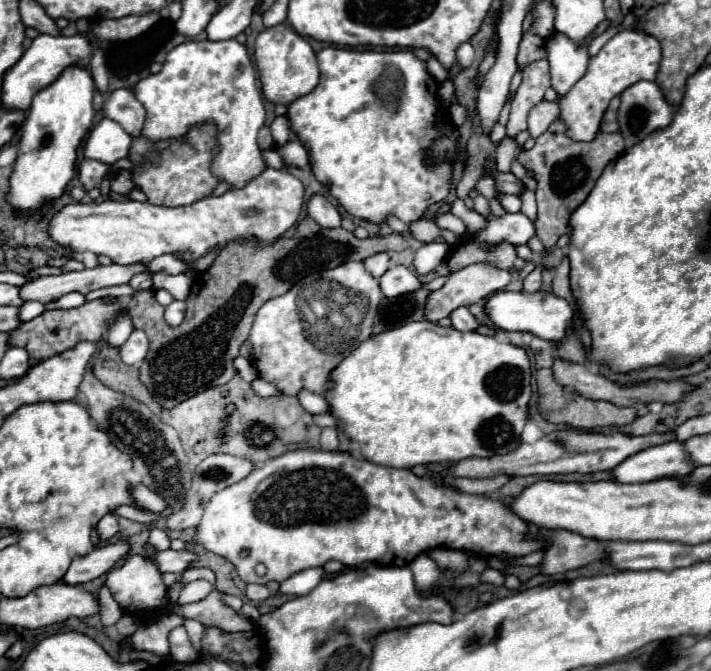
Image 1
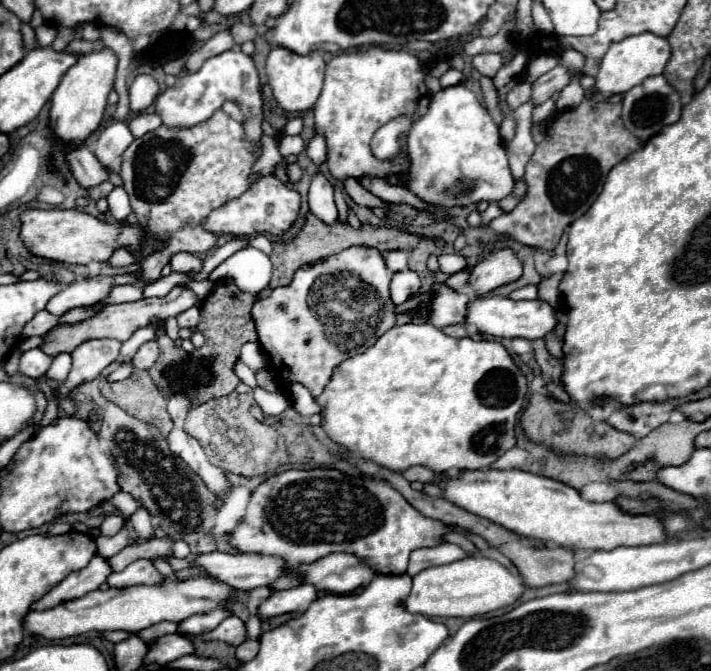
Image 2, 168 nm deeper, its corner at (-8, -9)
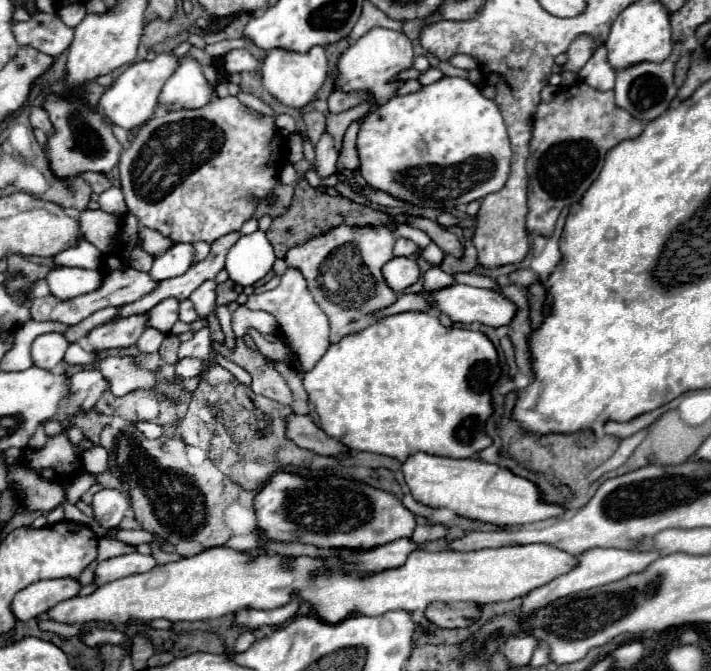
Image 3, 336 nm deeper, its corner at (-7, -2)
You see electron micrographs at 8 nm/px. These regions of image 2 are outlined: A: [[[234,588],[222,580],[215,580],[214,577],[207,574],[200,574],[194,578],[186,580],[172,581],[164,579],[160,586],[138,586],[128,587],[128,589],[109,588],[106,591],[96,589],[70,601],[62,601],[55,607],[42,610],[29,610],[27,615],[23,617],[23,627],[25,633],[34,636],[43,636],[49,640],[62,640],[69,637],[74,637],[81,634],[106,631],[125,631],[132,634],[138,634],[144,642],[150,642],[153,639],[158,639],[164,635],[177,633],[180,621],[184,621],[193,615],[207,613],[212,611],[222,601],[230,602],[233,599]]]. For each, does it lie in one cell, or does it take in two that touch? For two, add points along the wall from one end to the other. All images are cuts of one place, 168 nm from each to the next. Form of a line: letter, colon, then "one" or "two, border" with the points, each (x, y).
A: two, border (179, 623), (163, 620), (147, 626), (137, 633)

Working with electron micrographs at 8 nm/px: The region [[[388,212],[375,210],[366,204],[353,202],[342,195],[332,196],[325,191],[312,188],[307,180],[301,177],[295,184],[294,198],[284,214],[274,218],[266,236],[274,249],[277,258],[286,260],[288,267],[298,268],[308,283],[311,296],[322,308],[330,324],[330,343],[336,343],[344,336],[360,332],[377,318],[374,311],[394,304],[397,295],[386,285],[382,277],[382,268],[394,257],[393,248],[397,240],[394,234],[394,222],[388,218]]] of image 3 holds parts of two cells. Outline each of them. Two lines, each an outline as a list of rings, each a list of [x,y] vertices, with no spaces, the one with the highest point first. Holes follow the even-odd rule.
[[[301,177],[295,184],[294,198],[292,203],[284,214],[274,218],[272,225],[268,228],[266,236],[270,240],[270,244],[274,249],[277,258],[286,257],[286,251],[298,244],[302,244],[310,240],[312,236],[320,234],[320,232],[340,226],[340,224],[348,226],[389,226],[394,229],[392,218],[388,218],[388,212],[375,210],[366,204],[353,202],[350,198],[342,195],[332,196],[325,191],[312,188],[307,180]]]
[[[340,224],[286,251],[283,259],[287,266],[302,271],[311,296],[328,317],[330,343],[367,328],[376,322],[374,311],[396,302],[396,293],[382,277],[384,264],[395,258],[393,248],[396,240],[394,229],[389,226],[352,227]]]

